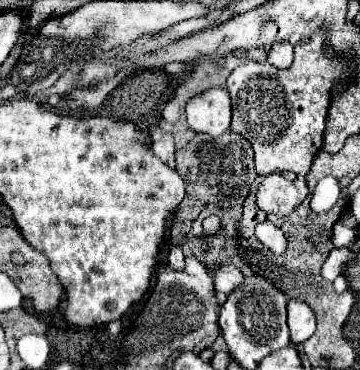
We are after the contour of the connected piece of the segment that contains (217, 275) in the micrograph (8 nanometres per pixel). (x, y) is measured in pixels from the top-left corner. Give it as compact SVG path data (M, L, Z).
M222 265L212 273L212 279L214 279L214 289L228 295L232 289L242 285L244 275L234 265Z

